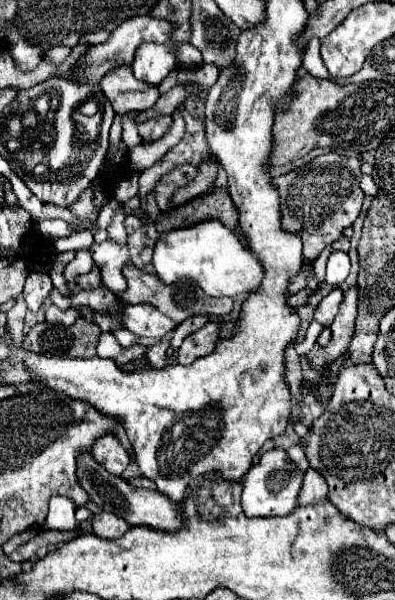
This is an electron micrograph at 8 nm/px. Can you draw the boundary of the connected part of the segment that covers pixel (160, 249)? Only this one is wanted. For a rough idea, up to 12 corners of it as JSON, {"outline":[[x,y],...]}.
{"outline":[[219,220],[161,234],[161,282],[211,298],[251,292],[259,260]]}

